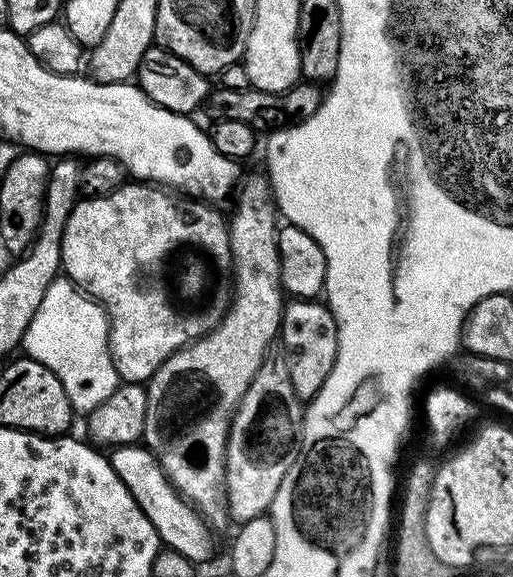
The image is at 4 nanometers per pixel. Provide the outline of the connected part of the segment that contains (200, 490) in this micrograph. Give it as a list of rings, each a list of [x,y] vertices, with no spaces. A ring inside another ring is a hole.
[[[266,177],[251,178],[242,183],[238,191],[239,203],[235,215],[229,218],[231,238],[231,268],[233,271],[233,293],[219,325],[204,333],[190,344],[175,351],[166,362],[162,362],[155,374],[146,383],[147,407],[142,445],[150,450],[160,469],[171,481],[172,486],[186,498],[200,515],[224,513],[225,510],[225,461],[229,445],[229,431],[233,425],[231,413],[235,405],[242,403],[247,389],[257,376],[264,358],[272,349],[271,341],[280,337],[280,326],[285,305],[285,283],[279,257],[280,239],[275,238],[277,207],[271,193],[271,183]]]

